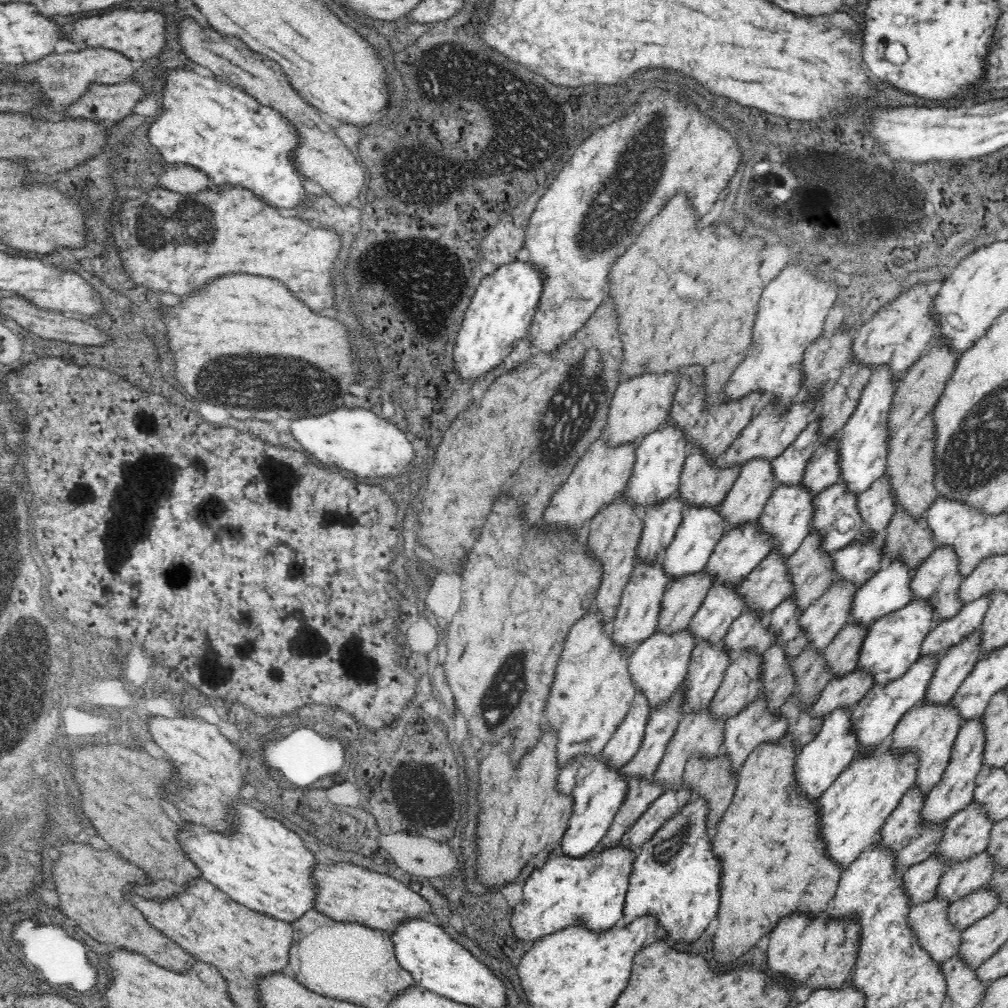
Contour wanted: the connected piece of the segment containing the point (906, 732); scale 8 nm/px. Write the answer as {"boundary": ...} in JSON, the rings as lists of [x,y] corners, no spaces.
{"boundary":[[[928,692],[922,700],[918,700],[898,722],[896,730],[890,734],[892,738],[892,746],[900,748],[900,752],[904,752],[906,748],[914,748],[914,752],[918,752],[920,756],[920,770],[918,770],[918,778],[916,782],[920,784],[920,788],[924,790],[924,794],[930,794],[930,790],[942,780],[950,760],[952,760],[952,752],[954,752],[954,744],[956,738],[960,734],[960,728],[964,726],[964,716],[960,712],[960,708],[956,706],[954,696],[948,698],[946,702],[936,702],[928,698]]]}

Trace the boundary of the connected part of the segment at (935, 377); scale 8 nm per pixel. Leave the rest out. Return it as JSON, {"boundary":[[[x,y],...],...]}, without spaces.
{"boundary":[[[936,336],[928,350],[900,376],[898,390],[890,412],[890,450],[888,450],[888,474],[892,476],[892,488],[896,492],[898,506],[904,506],[912,516],[920,518],[928,512],[940,492],[936,490],[936,410],[956,372],[958,350],[946,336]]]}

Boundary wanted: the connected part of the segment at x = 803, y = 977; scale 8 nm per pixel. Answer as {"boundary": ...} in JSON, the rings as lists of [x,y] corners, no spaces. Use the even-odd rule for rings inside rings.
{"boundary":[[[796,910],[796,914],[790,914],[782,918],[776,928],[770,934],[770,946],[768,946],[768,968],[774,972],[780,972],[784,978],[794,980],[796,984],[804,982],[810,986],[810,990],[816,988],[836,988],[844,980],[850,980],[854,974],[854,966],[858,960],[860,952],[860,942],[862,942],[862,922],[858,914],[848,914],[848,916],[836,916],[836,914],[814,914],[814,912],[802,912]]]}

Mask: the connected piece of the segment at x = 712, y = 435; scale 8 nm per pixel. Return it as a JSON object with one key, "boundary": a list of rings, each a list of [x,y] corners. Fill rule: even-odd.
{"boundary":[[[688,366],[682,370],[668,422],[680,424],[680,428],[688,436],[690,446],[700,444],[708,452],[708,456],[712,456],[714,460],[720,460],[724,450],[730,448],[730,444],[740,436],[740,432],[752,422],[752,418],[756,416],[756,410],[764,404],[764,394],[760,390],[754,390],[738,400],[728,398],[728,400],[710,404],[708,394],[704,392],[704,376],[706,372],[702,366]]]}

